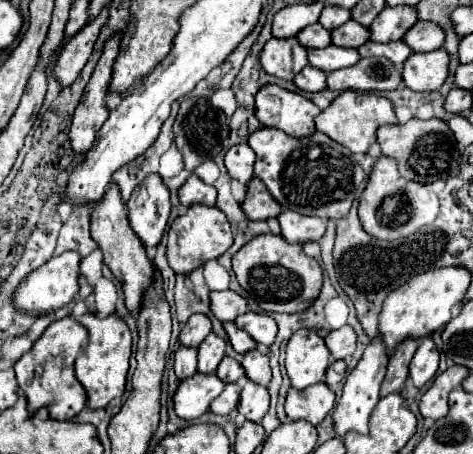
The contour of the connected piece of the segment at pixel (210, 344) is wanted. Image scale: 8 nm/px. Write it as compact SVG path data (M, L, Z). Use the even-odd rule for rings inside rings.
M212 332L198 346L198 372L200 374L214 374L220 360L224 358L224 348L226 348L226 342Z

